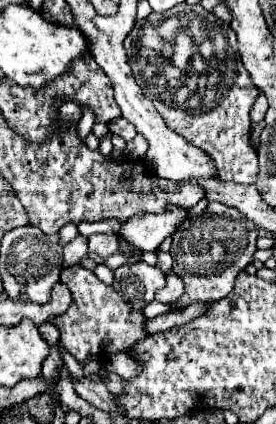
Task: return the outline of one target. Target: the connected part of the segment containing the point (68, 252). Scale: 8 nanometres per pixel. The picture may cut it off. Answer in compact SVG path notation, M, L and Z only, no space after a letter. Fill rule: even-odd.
M77 236L75 240L71 240L69 244L63 246L63 268L79 264L85 258L89 258L87 256L87 238Z

